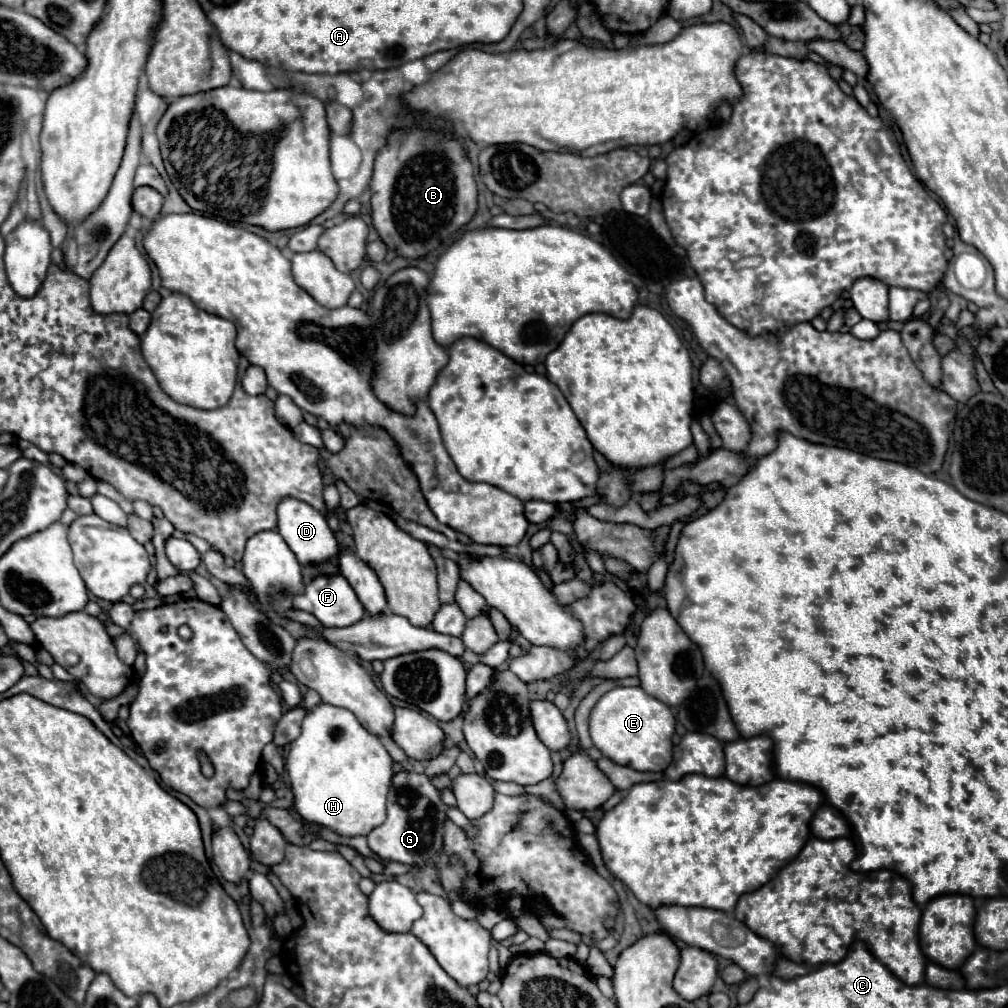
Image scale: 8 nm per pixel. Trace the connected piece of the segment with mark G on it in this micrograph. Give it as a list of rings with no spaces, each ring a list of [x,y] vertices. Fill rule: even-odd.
[[[401,771],[393,777],[393,785],[387,797],[387,819],[383,825],[375,827],[369,835],[369,849],[377,853],[383,861],[399,861],[413,867],[425,867],[431,857],[435,857],[443,847],[443,821],[445,803],[439,791],[433,787],[427,775]]]

